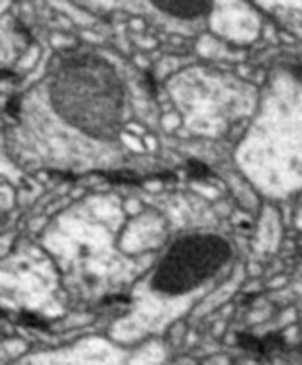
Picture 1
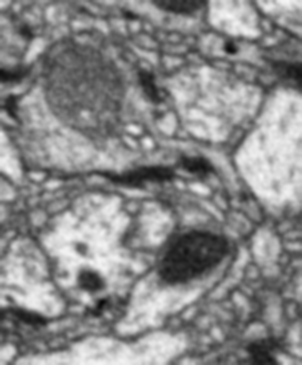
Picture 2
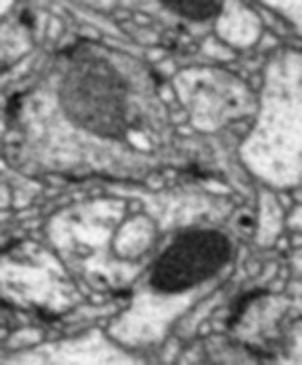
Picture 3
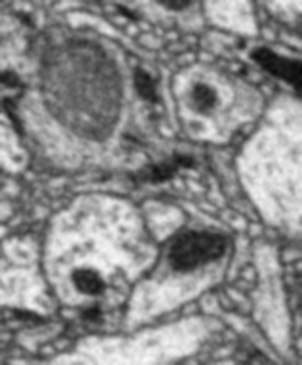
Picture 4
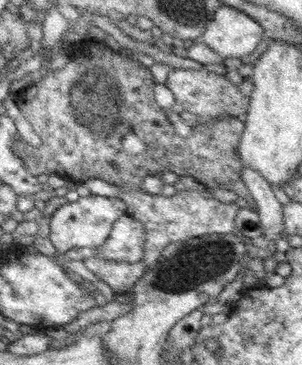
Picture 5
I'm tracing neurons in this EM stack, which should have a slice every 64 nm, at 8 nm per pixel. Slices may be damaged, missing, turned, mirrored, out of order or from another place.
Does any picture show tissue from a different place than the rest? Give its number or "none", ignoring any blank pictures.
none

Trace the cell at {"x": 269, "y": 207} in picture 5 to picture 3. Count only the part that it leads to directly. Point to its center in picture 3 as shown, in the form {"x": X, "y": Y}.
{"x": 270, "y": 216}

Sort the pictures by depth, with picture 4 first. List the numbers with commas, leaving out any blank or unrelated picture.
4, 2, 1, 3, 5

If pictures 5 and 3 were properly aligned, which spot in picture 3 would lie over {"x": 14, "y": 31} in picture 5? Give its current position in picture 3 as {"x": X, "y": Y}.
{"x": 21, "y": 36}

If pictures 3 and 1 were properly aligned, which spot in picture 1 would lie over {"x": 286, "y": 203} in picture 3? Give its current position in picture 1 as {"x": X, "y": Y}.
{"x": 286, "y": 204}

